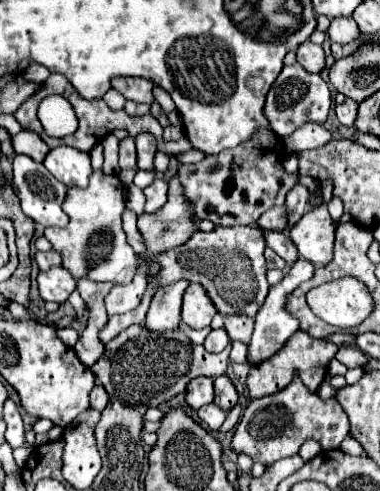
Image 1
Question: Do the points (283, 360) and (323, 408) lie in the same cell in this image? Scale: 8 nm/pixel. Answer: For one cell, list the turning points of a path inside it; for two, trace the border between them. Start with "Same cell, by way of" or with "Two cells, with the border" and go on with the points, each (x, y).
Two cells, with the border (249, 399), (259, 399), (285, 389), (292, 382), (293, 376), (296, 373), (299, 374), (304, 385), (310, 391), (317, 392)

